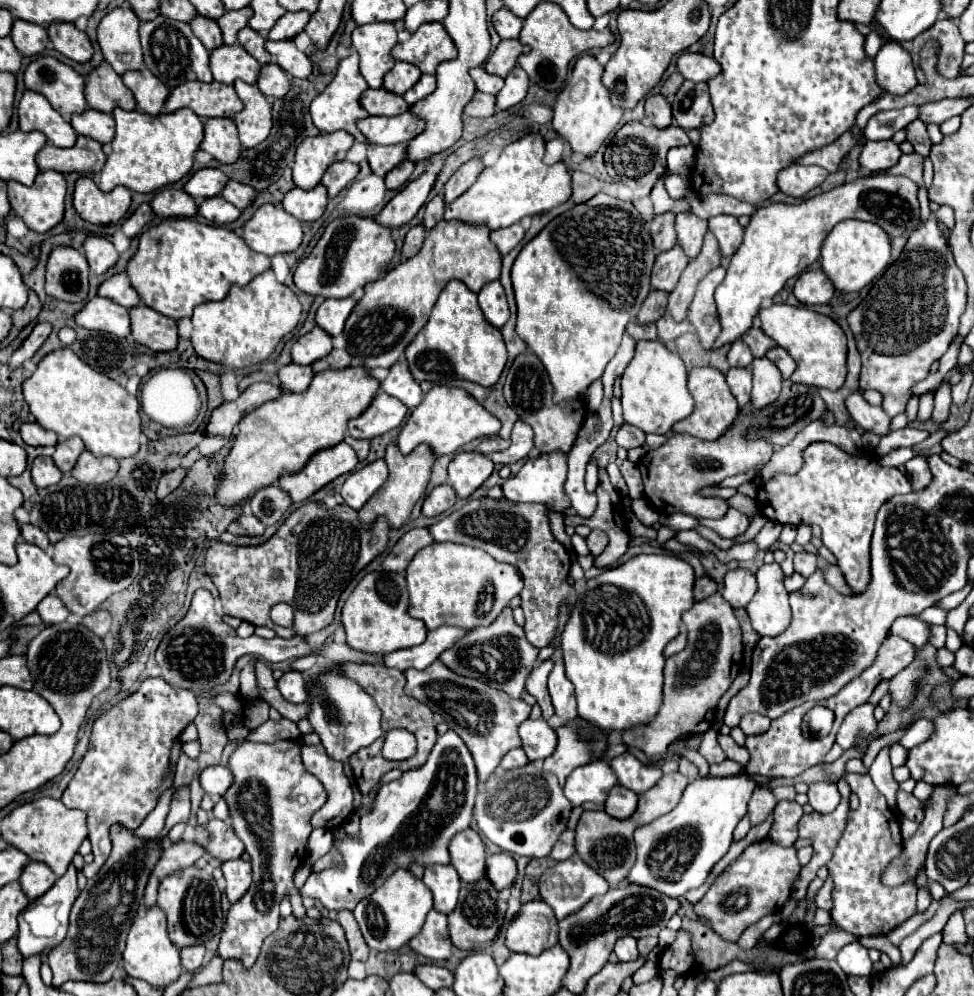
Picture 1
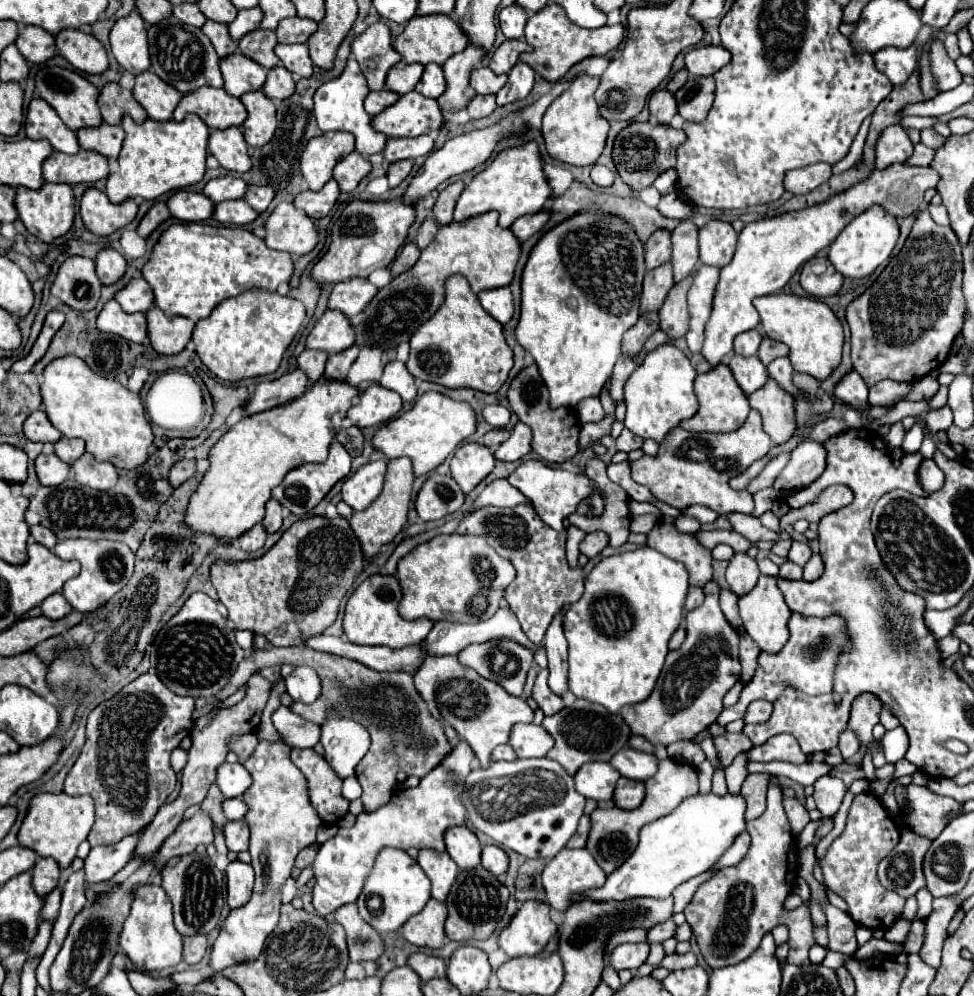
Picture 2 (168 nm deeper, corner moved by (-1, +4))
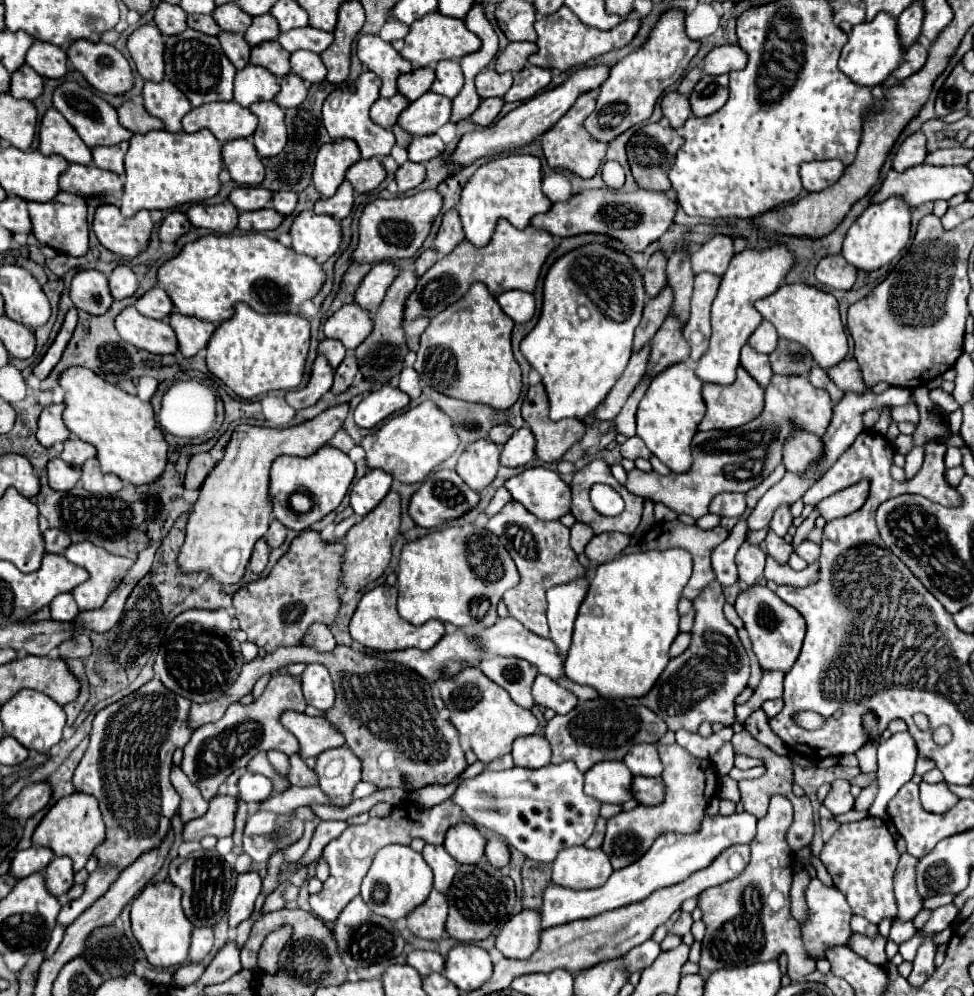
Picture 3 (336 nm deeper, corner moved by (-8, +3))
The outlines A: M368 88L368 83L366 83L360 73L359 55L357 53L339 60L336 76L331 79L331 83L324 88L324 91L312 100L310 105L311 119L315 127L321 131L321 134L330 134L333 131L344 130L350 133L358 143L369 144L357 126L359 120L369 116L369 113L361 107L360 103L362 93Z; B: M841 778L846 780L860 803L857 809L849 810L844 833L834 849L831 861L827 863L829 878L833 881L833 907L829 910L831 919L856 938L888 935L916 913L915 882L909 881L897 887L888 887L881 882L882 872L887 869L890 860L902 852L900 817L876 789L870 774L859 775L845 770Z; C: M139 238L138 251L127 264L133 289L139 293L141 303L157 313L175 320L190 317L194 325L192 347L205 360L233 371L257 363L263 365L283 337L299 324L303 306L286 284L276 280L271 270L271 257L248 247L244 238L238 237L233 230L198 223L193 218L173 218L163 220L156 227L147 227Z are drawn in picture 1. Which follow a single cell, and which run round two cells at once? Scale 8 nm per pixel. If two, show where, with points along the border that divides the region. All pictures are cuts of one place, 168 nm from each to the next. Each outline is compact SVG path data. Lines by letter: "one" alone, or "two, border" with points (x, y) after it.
A: one
B: one
C: two, border (270, 270), (257, 274), (243, 286), (234, 285), (220, 300), (198, 304), (191, 317)

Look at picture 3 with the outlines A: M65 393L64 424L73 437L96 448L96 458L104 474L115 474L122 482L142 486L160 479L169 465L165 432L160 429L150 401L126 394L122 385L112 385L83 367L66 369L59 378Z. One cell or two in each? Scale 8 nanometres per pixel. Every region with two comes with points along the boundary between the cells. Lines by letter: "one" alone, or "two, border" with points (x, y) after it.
A: one

